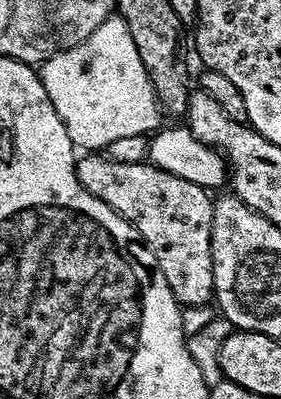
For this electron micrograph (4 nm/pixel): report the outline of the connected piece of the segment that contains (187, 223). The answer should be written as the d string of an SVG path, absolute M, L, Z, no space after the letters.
M87 152L76 157L75 171L85 192L97 196L97 200L105 200L113 212L137 228L143 245L150 246L180 307L205 306L212 301L215 285L211 229L215 203L208 191L148 161L125 164L108 158L103 152Z

